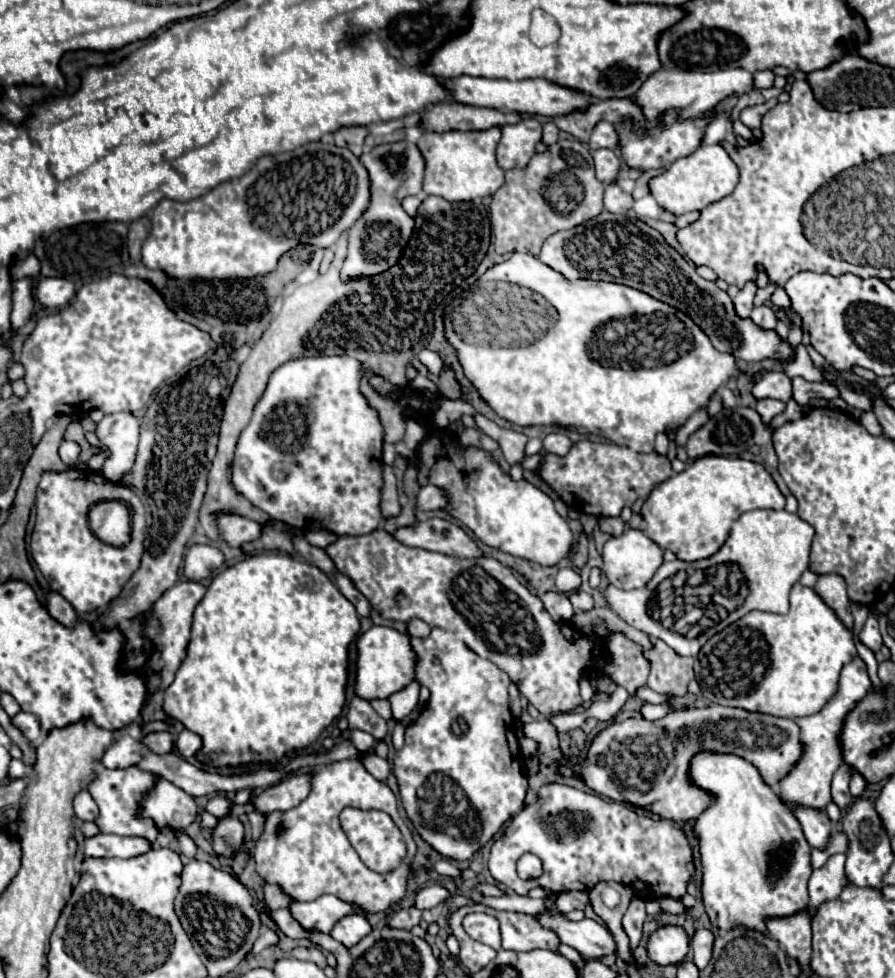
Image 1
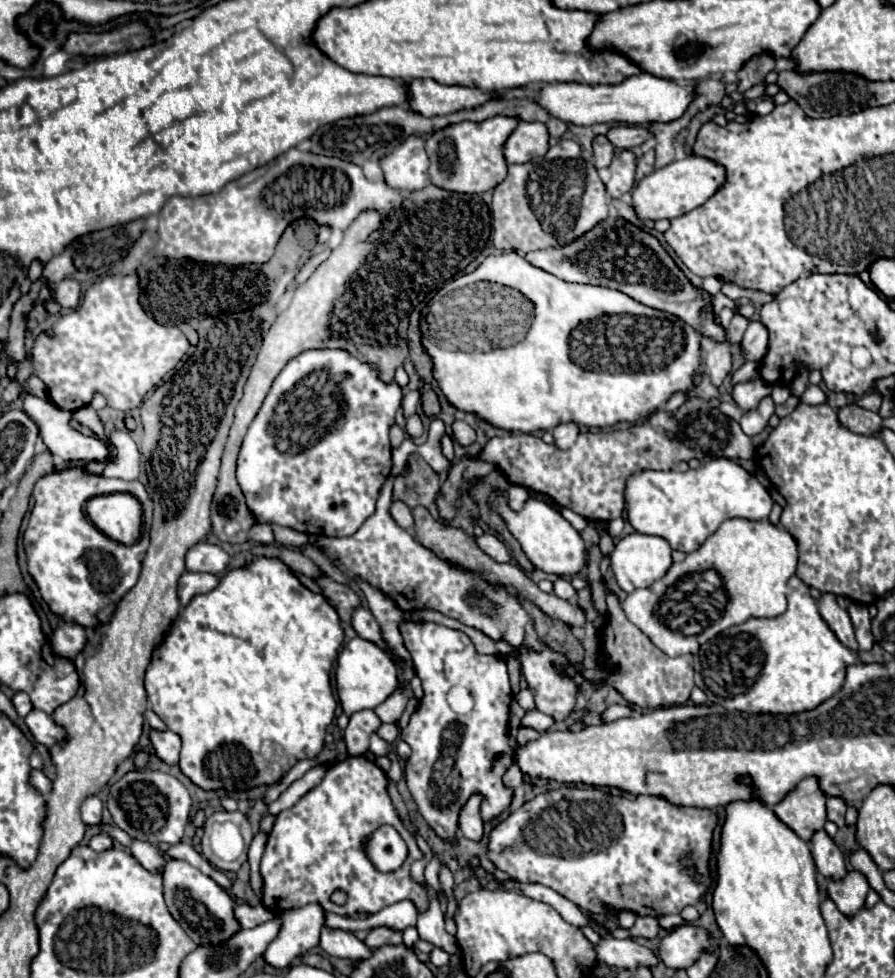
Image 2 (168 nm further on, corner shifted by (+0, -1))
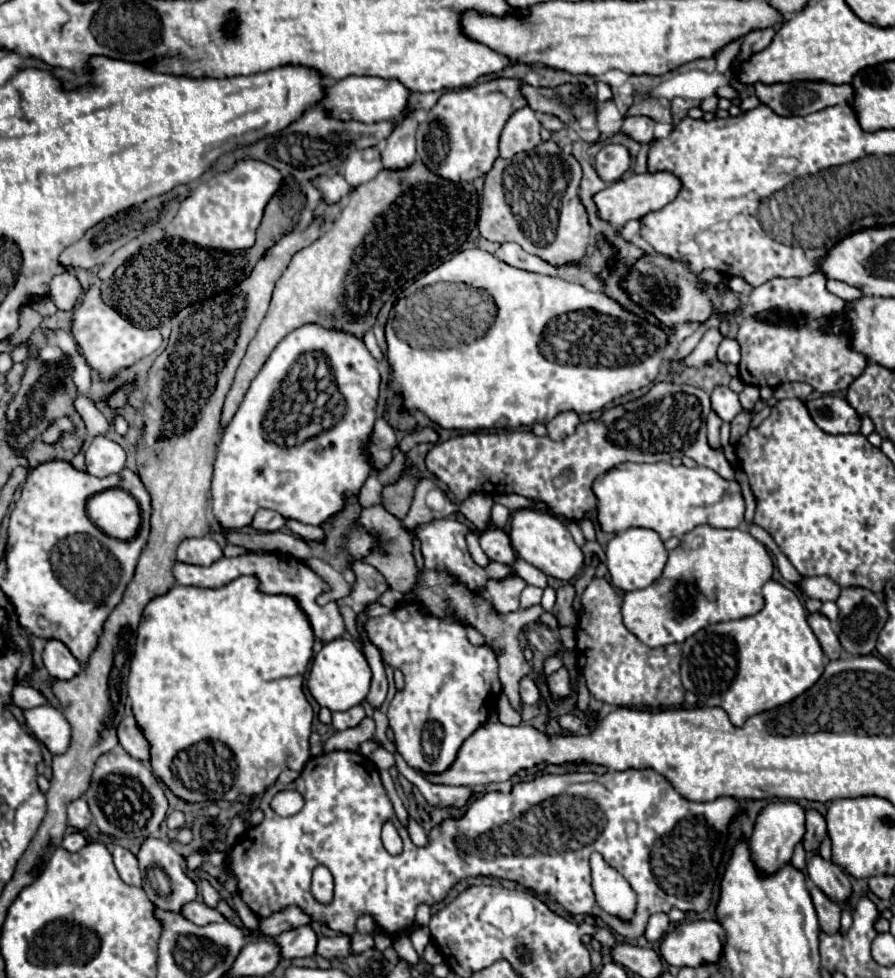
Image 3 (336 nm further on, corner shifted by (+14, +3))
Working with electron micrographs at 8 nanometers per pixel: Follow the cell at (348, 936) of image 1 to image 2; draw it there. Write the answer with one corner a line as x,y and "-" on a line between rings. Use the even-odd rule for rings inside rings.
322,928
320,932
320,948
336,958
350,958
350,960
366,960
370,958
370,950
362,940
352,936
344,930

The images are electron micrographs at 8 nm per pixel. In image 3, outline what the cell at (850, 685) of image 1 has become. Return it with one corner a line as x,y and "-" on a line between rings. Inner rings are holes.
770,802
766,804
754,824
754,834
750,840
752,860
756,868
764,874
776,872
780,866
788,864
794,846
804,838
806,832
806,810
796,802

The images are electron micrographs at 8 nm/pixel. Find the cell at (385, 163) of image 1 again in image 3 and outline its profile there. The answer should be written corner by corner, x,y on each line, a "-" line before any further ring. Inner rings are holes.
406,116
394,132
386,140
386,148
382,150
382,164
384,168
408,168
416,160
416,120
412,116

